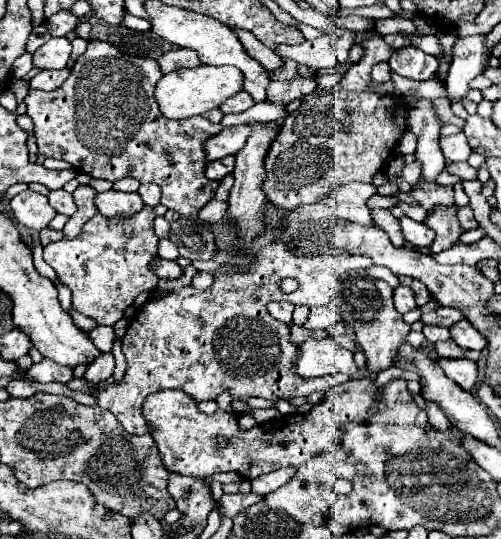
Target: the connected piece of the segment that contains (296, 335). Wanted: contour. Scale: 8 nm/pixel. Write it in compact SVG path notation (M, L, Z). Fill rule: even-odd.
M291 324L291 340L293 340L295 344L301 344L301 342L305 342L305 340L309 340L309 338L325 338L325 336L327 336L325 330L307 330L307 328L303 328L303 326Z

